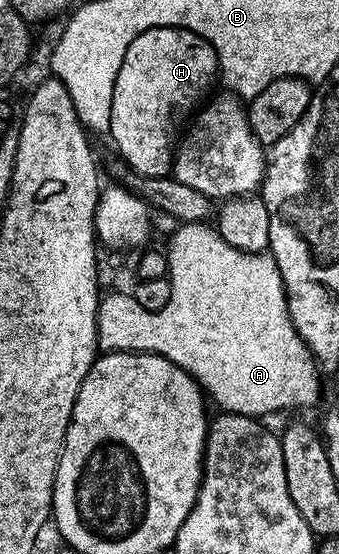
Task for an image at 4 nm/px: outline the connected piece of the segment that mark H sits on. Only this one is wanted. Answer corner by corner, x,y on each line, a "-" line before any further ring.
155,26
137,36
126,48
118,80
114,80
108,129
129,171
151,178
171,175
176,147
217,78
216,53
202,36
178,26

